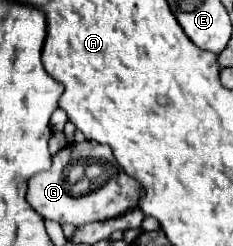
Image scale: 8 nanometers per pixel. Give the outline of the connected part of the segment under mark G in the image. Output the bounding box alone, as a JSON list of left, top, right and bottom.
[27,140,145,226]

